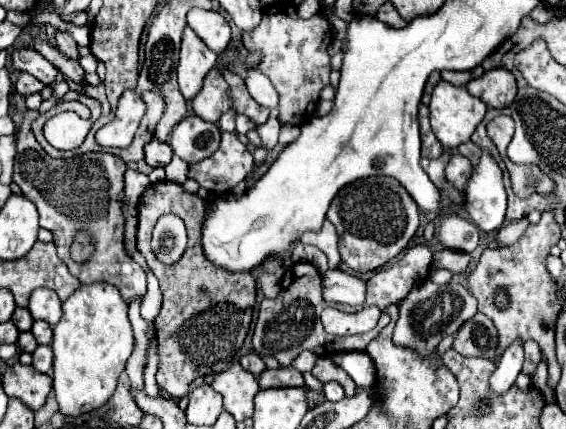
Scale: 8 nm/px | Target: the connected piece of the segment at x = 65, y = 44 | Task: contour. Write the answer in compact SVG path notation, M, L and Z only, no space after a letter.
M56 31L56 45L58 45L58 49L66 55L66 57L70 57L70 59L78 59L78 45L76 45L76 41L72 39L72 35L70 33L66 33L66 31Z

